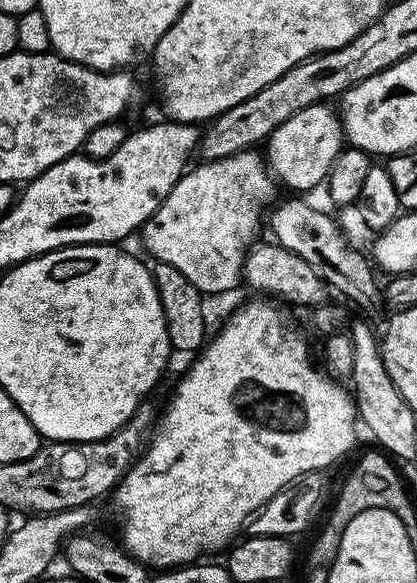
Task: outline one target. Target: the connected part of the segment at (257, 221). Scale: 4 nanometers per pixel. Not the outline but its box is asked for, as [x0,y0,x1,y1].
[140,150,276,292]

